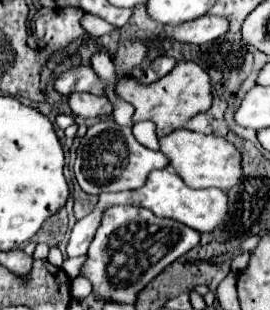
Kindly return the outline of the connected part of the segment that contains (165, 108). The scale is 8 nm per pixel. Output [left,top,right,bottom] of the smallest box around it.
[117,61,213,137]

